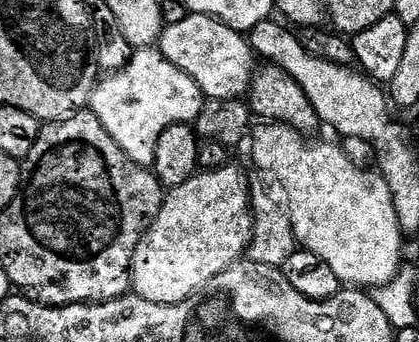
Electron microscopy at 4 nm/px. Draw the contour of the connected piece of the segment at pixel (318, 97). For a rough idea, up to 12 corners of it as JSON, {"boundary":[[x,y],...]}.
{"boundary":[[281,24],[249,42],[303,86],[343,135],[383,131],[389,99],[376,80],[312,55]]}

